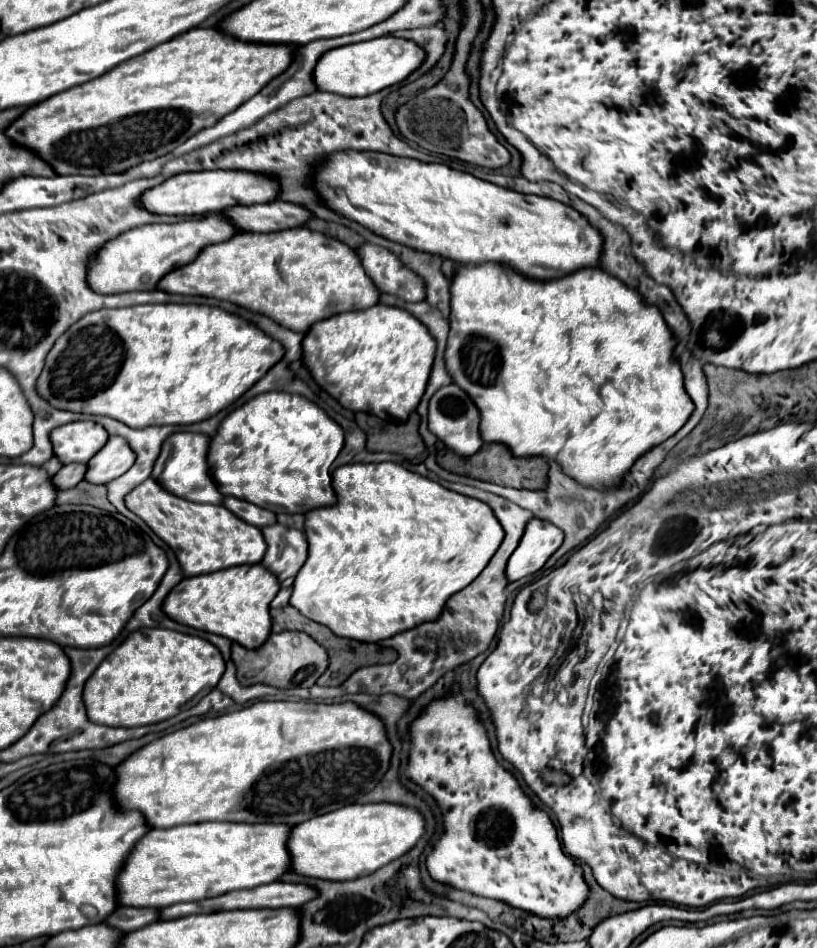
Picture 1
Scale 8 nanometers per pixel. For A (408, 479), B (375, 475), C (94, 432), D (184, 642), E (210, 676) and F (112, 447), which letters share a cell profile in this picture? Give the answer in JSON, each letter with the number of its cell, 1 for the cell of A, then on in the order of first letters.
{"A":1,"B":1,"C":2,"D":3,"E":3,"F":4}

